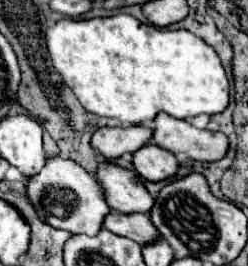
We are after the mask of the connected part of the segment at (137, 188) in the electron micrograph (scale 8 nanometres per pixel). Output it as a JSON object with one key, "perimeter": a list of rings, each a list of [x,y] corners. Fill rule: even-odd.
{"perimeter":[[[107,163],[105,167],[97,167],[95,179],[103,187],[103,197],[113,211],[147,213],[153,207],[153,197],[135,171]]]}

